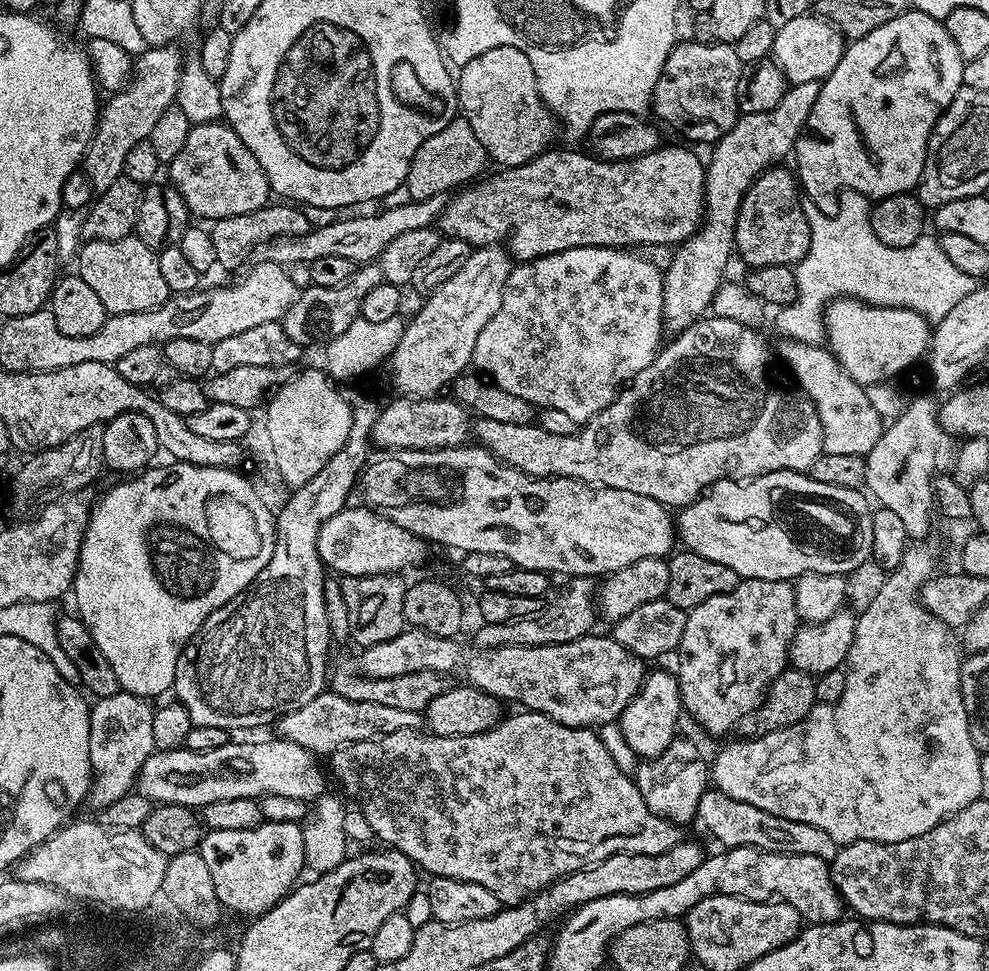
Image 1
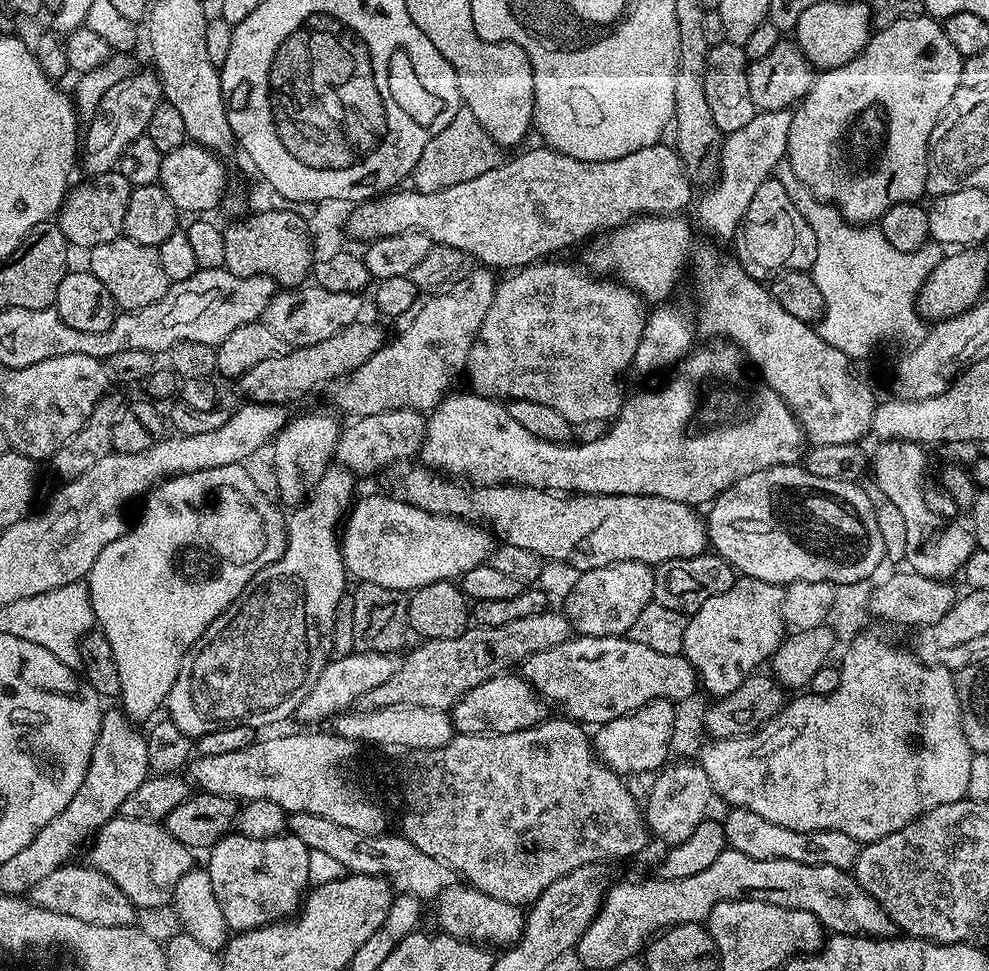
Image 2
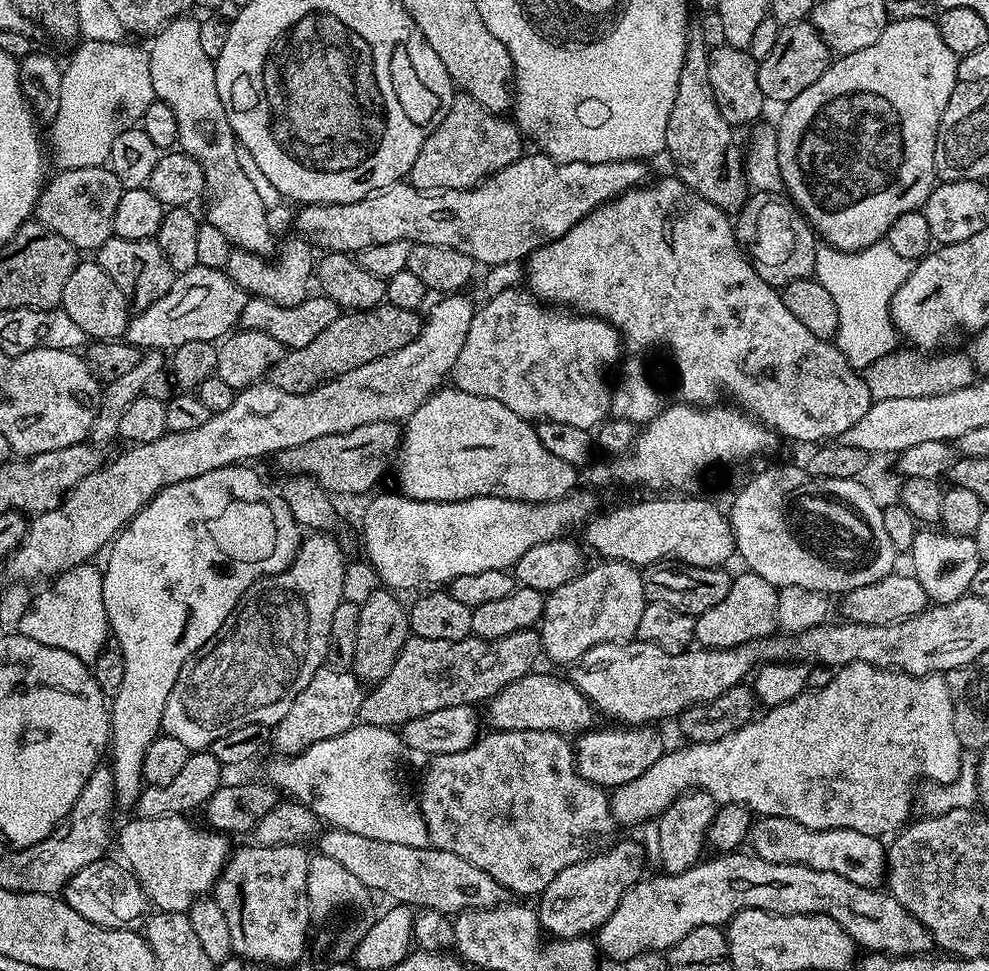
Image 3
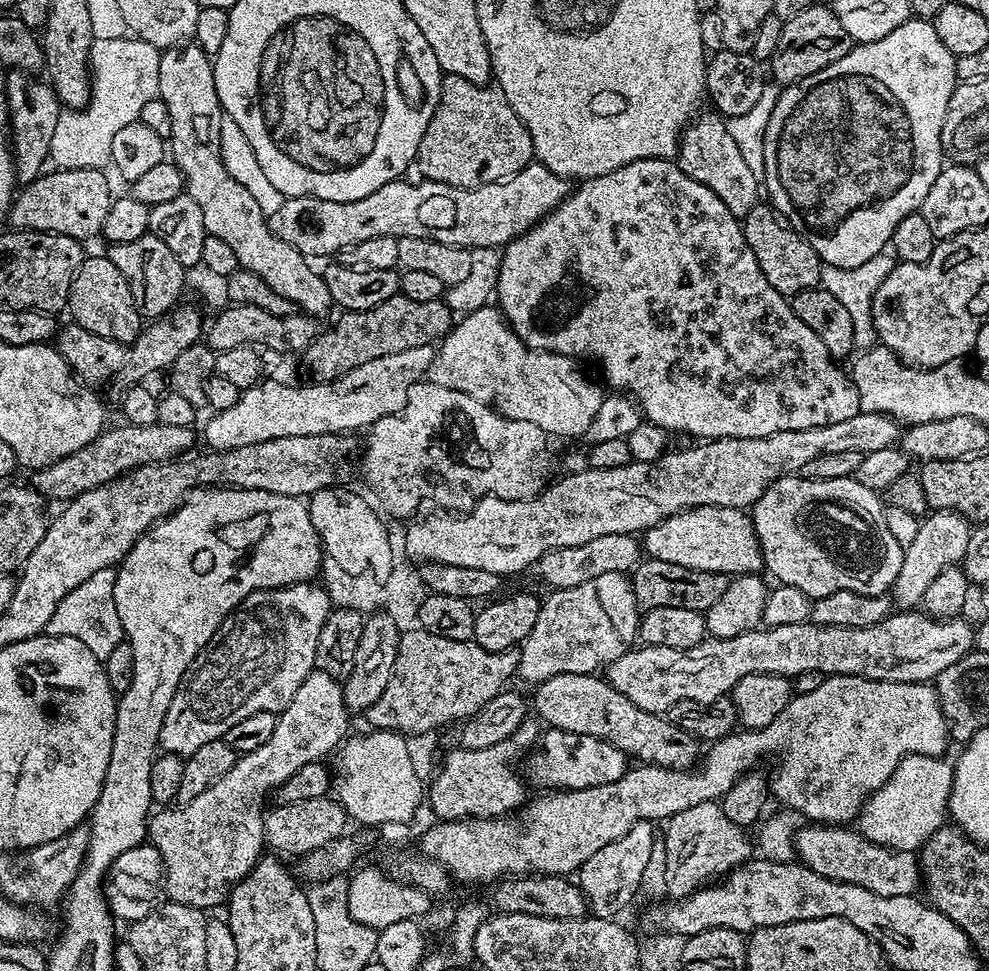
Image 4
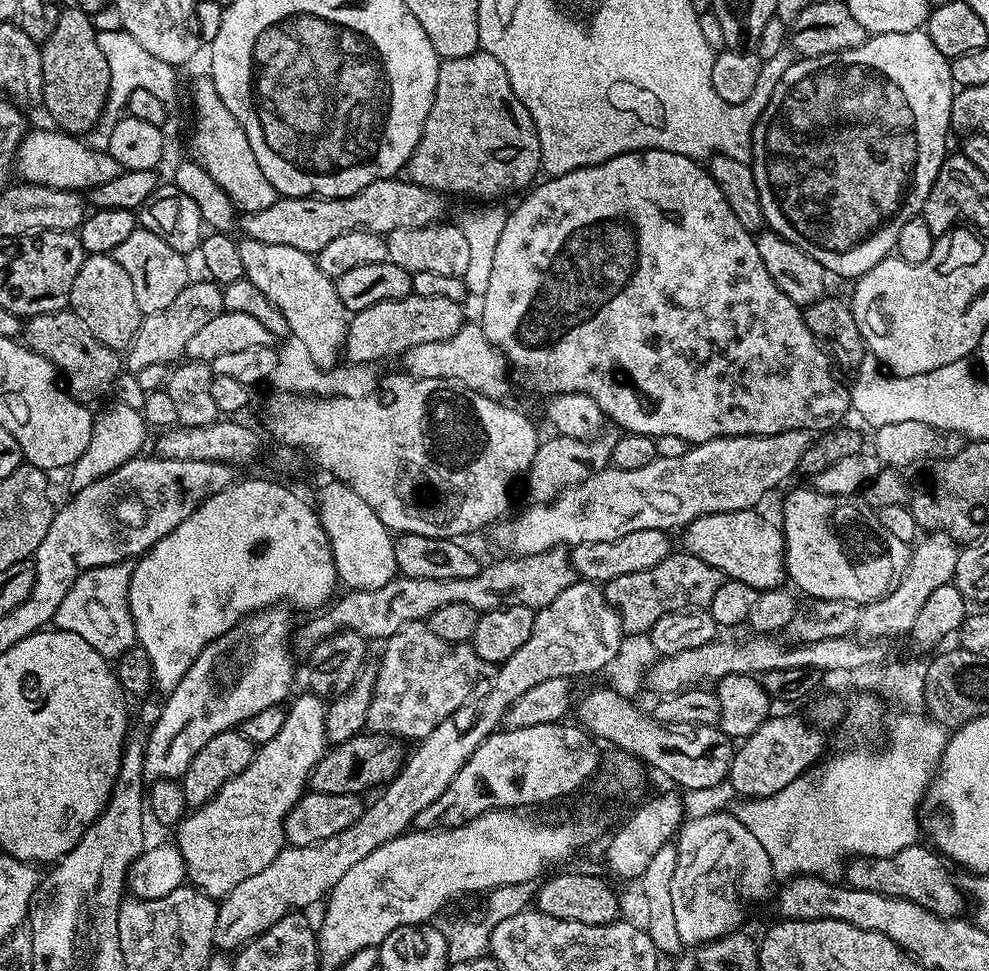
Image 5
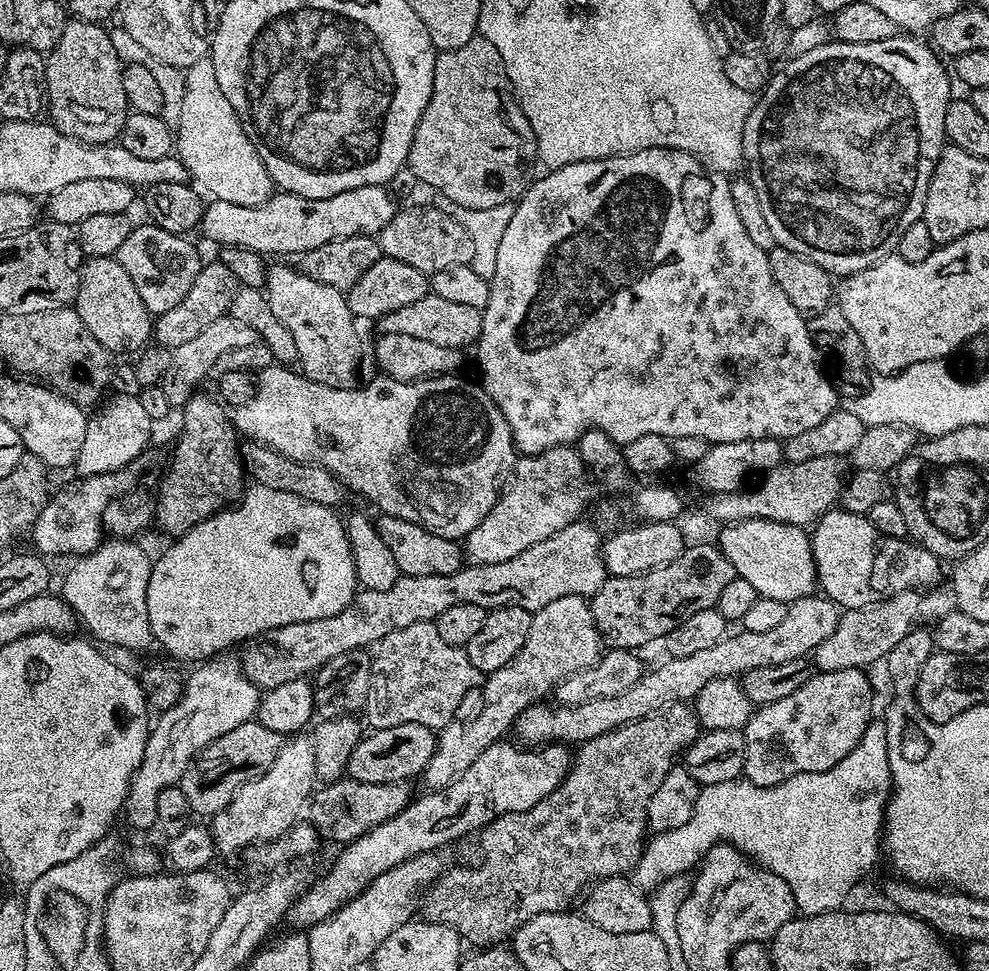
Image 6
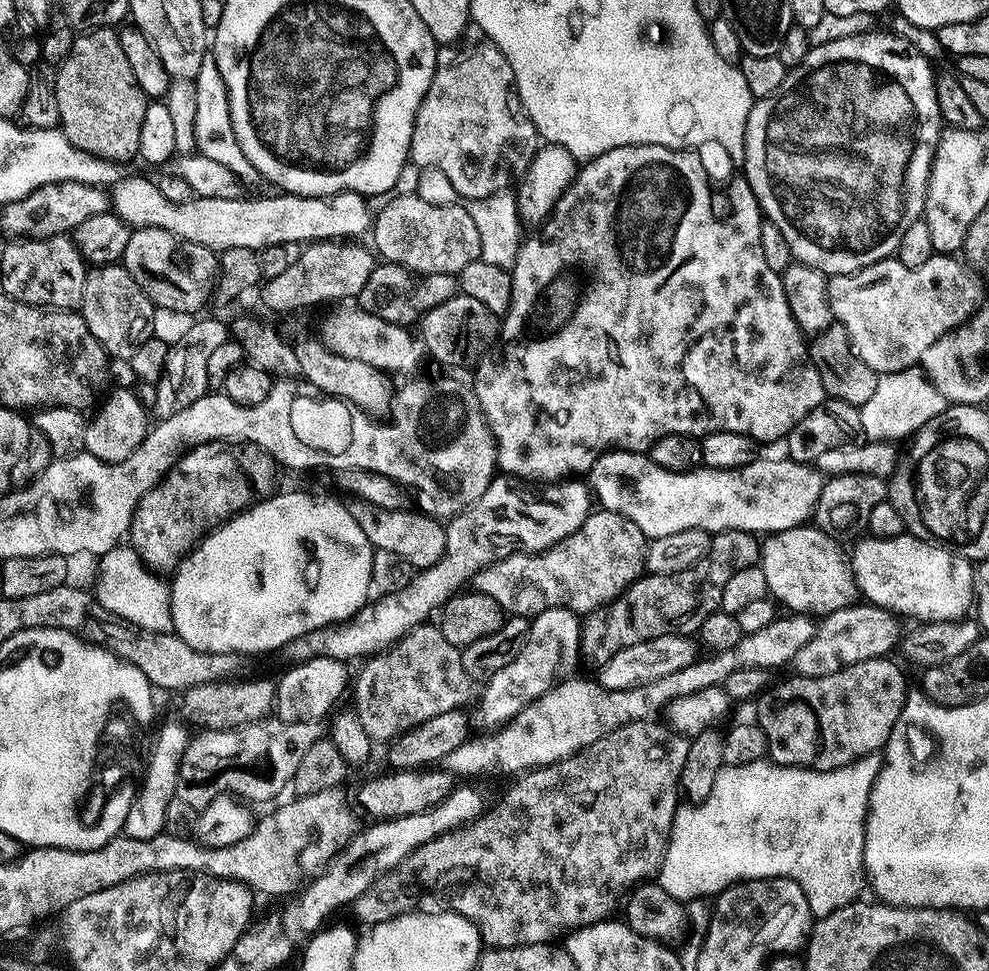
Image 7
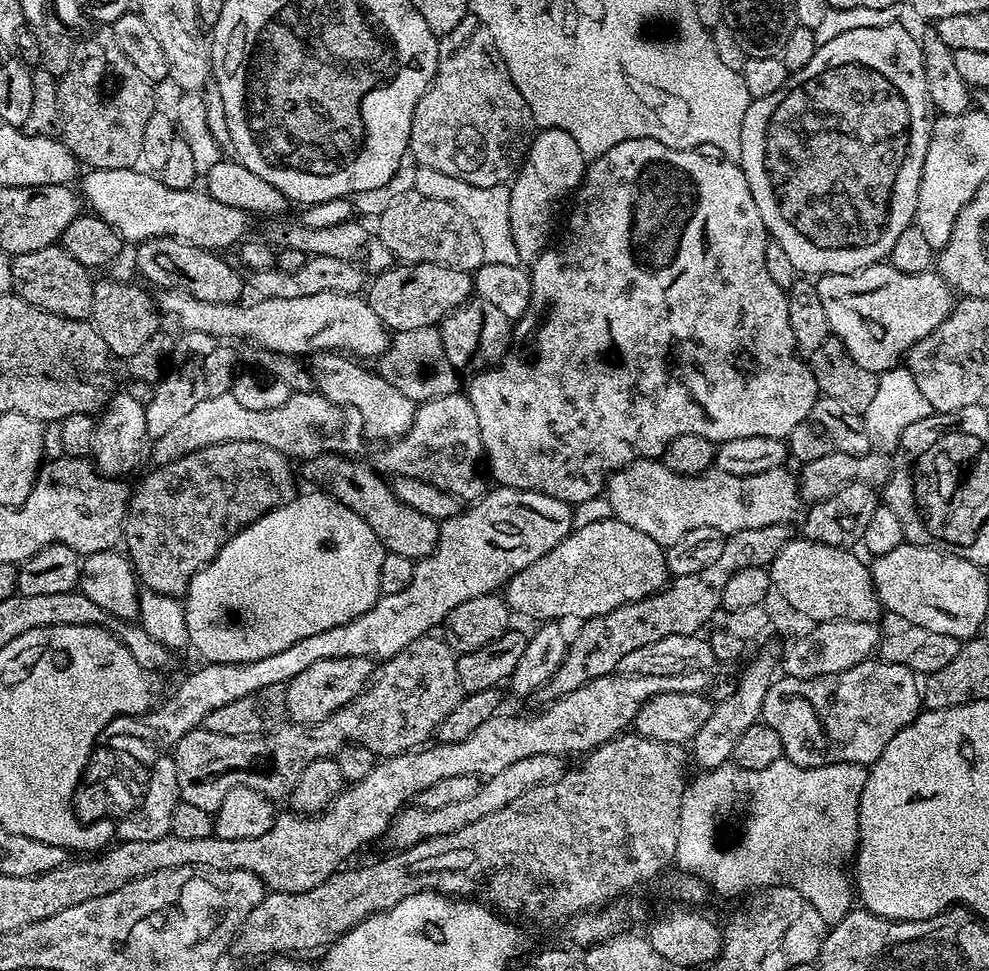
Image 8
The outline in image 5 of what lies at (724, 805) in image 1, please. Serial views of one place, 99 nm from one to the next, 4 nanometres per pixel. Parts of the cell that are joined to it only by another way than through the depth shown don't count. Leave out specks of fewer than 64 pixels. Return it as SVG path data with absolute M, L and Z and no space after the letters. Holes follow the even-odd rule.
M920 842L911 844L906 846L906 850L898 850L898 854L890 854L886 858L857 856L849 859L842 872L843 879L849 888L870 890L883 896L918 902L918 906L926 906L926 910L947 920L959 917L963 913L960 911L964 904L966 908L966 897L960 891L957 877L948 873L949 865L942 859L939 851L931 847L923 848L922 845Z

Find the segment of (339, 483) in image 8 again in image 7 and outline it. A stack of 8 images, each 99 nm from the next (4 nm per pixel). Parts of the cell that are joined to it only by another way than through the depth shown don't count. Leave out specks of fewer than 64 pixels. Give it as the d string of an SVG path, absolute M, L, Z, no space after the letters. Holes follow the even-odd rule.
M356 502L351 505L354 522L362 526L366 538L370 538L373 549L390 550L390 554L398 554L398 558L408 560L414 570L429 568L444 557L446 550L446 528L441 521L425 516L419 510L406 512L401 508L376 508L373 504Z

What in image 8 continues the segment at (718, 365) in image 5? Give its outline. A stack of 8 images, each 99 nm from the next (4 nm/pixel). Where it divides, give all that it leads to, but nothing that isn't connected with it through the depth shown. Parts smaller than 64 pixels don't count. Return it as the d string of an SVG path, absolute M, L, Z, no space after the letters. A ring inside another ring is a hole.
M634 138L626 142L618 142L618 146L606 150L606 154L595 157L587 165L582 187L574 196L576 205L573 206L572 213L568 216L568 229L565 230L564 237L557 244L555 241L551 246L545 248L535 260L531 261L532 297L530 298L530 312L531 315L540 317L533 322L532 333L524 340L524 352L509 351L500 363L493 364L482 372L475 373L469 379L472 381L469 382L468 388L466 387L468 401L474 406L474 415L478 418L478 430L482 434L486 464L487 467L488 464L492 467L492 476L496 479L497 485L550 494L550 498L565 500L566 503L577 506L586 502L587 499L599 497L605 491L608 477L613 472L617 472L619 468L624 468L627 464L634 463L635 460L654 460L663 457L664 452L670 446L670 442L674 442L674 438L678 438L682 434L698 434L713 442L729 440L730 438L758 438L759 436L787 438L794 430L794 426L798 426L798 422L802 422L802 418L806 418L806 414L810 414L810 406L814 406L814 402L818 398L818 389L812 377L811 367L806 363L805 357L796 351L794 334L790 331L790 314L786 310L788 298L785 289L778 287L774 283L774 278L770 278L770 273L766 270L766 246L770 237L762 222L762 214L758 214L758 206L754 206L754 194L750 194L750 182L746 182L746 174L740 169L739 163L723 158L711 160L710 157L703 156L704 154L703 151L691 148L671 148L650 138Z

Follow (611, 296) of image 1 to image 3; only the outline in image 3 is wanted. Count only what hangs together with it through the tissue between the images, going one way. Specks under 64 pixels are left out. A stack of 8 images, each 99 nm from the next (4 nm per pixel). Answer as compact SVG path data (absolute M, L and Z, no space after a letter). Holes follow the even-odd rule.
M504 288L473 311L470 330L458 353L458 362L454 362L450 380L466 394L478 394L502 402L502 406L514 410L514 414L529 422L546 419L592 430L609 415L612 390L608 371L612 367L613 371L621 363L620 348L620 333L612 324L559 306L545 307L527 290L515 292L512 288Z

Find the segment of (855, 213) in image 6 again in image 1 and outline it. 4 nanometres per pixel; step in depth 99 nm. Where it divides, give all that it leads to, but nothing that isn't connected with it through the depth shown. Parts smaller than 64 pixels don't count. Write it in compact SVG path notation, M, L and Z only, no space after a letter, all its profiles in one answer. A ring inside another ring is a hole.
M915 10L851 41L845 47L842 62L821 83L806 131L796 139L794 161L799 183L808 189L821 180L832 188L848 188L849 193L857 192L873 201L912 192L924 175L930 134L964 83L964 61L943 23Z

